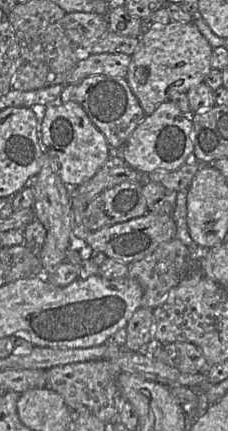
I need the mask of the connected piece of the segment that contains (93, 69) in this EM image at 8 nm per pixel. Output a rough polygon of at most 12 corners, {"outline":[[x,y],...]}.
{"outline":[[90,54],[77,62],[66,85],[93,75],[126,78],[131,56]]}

